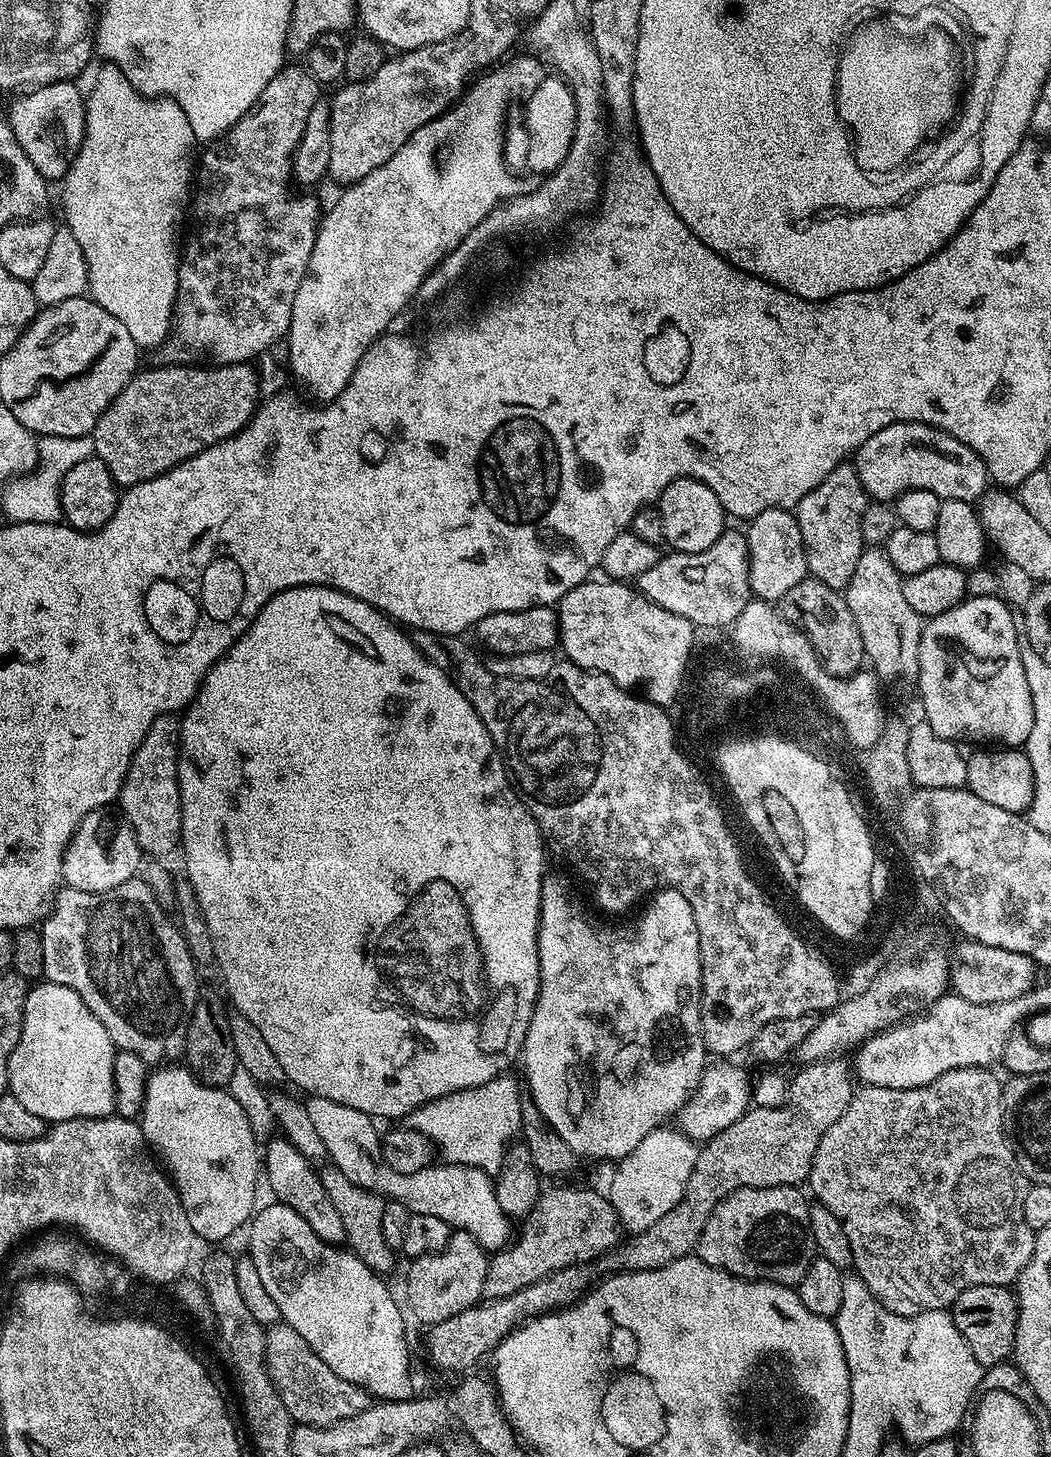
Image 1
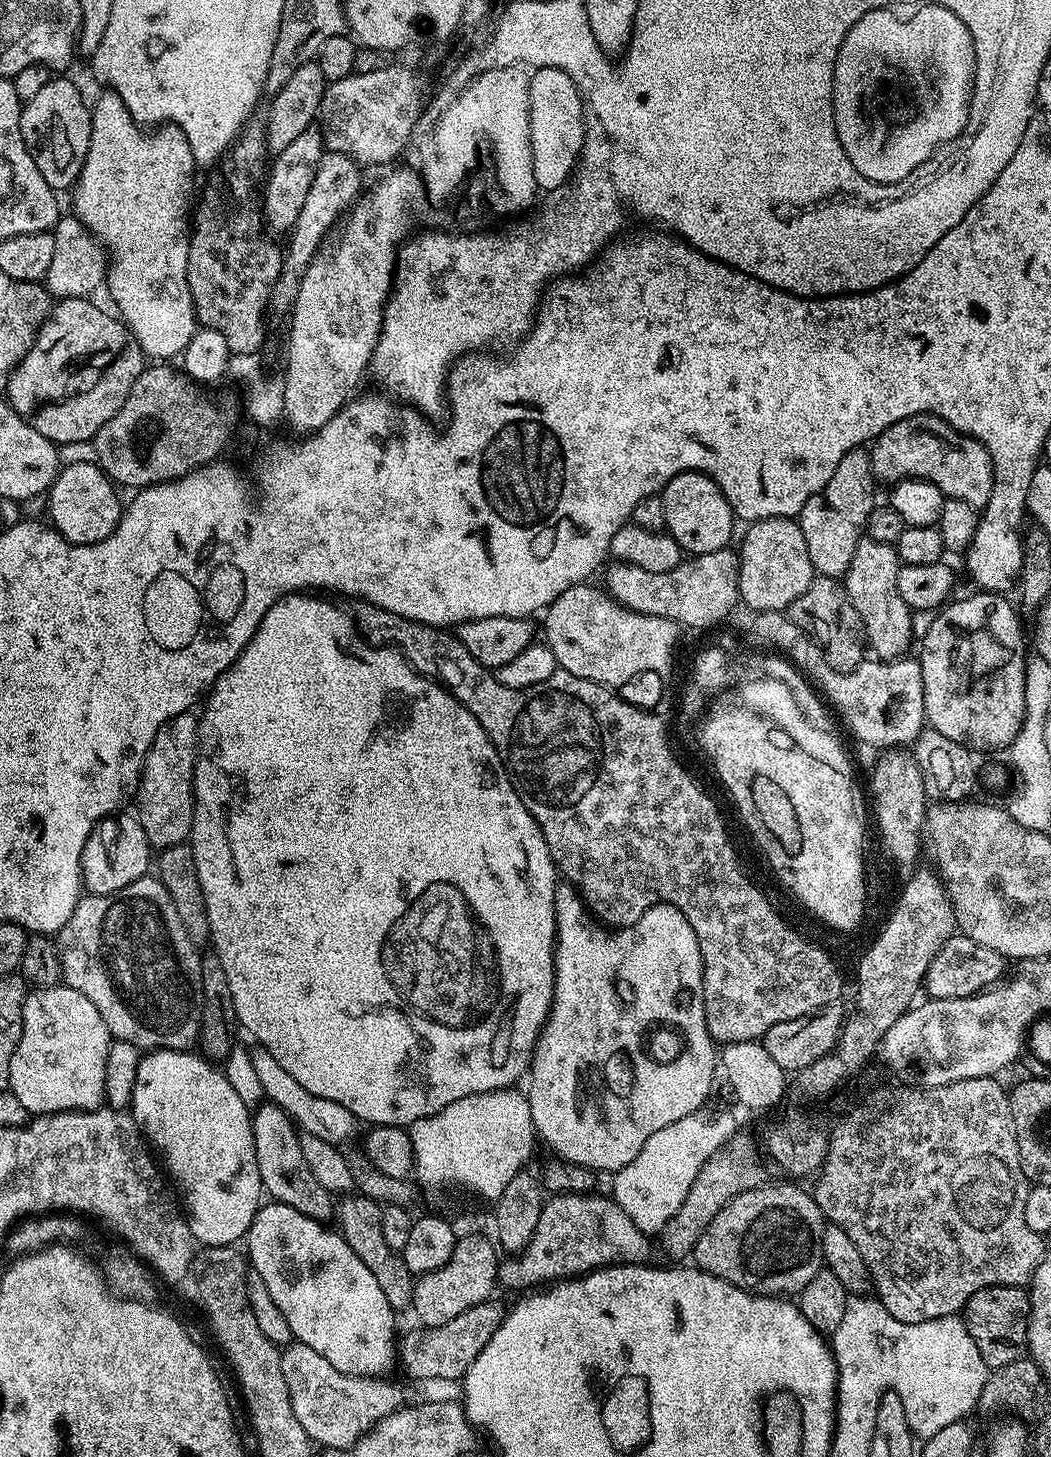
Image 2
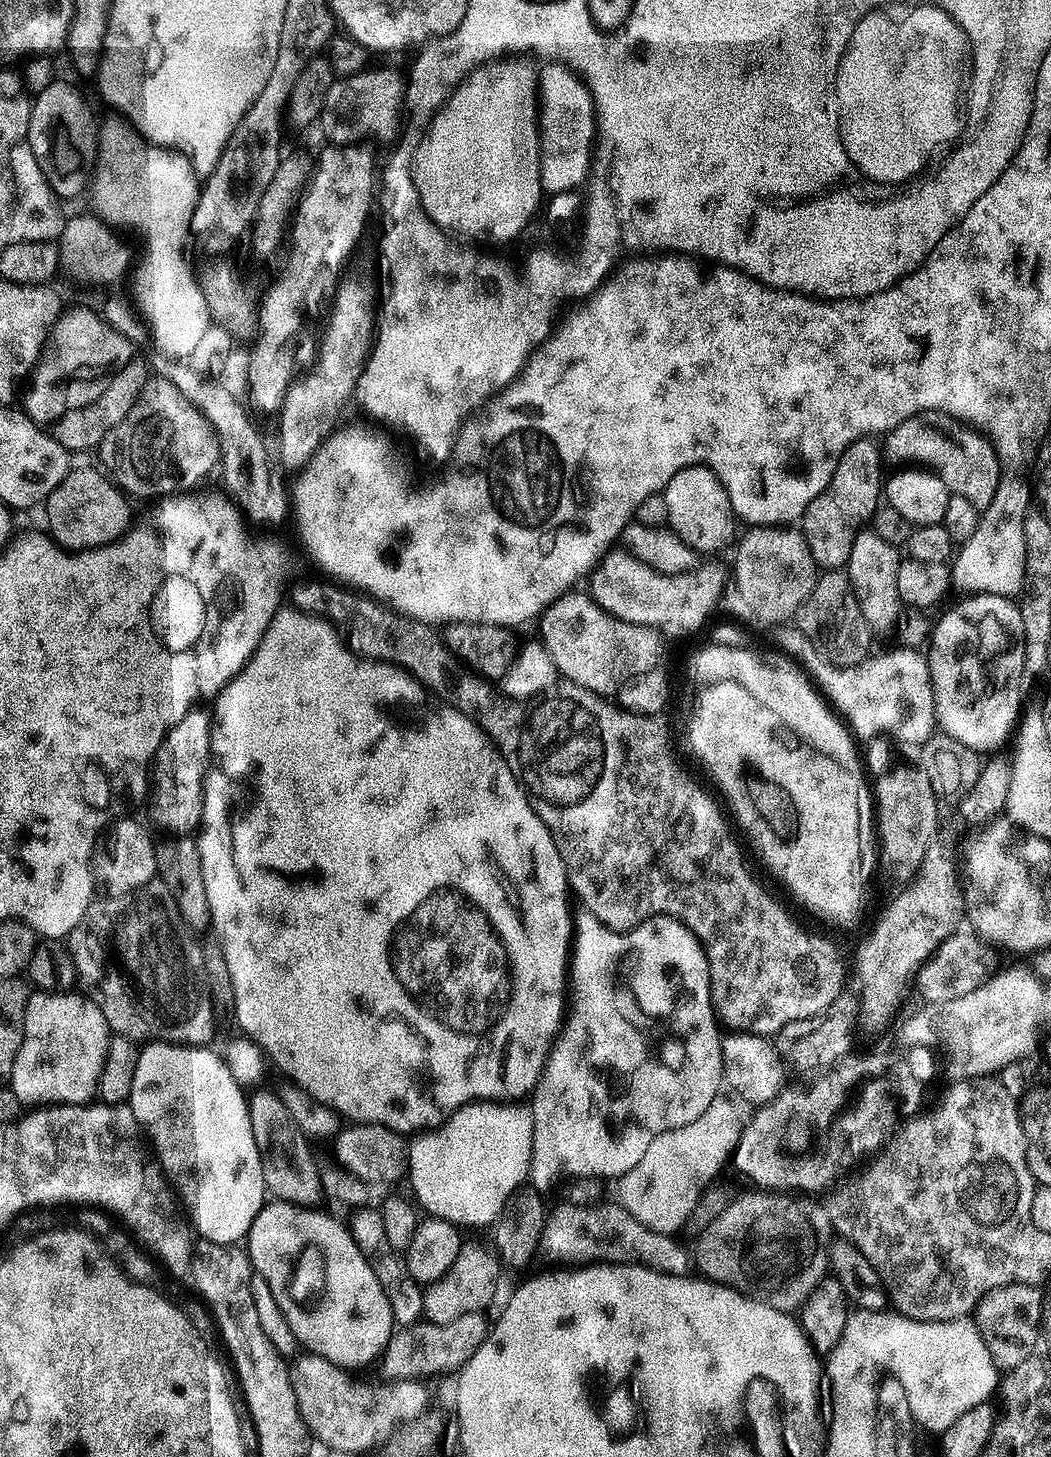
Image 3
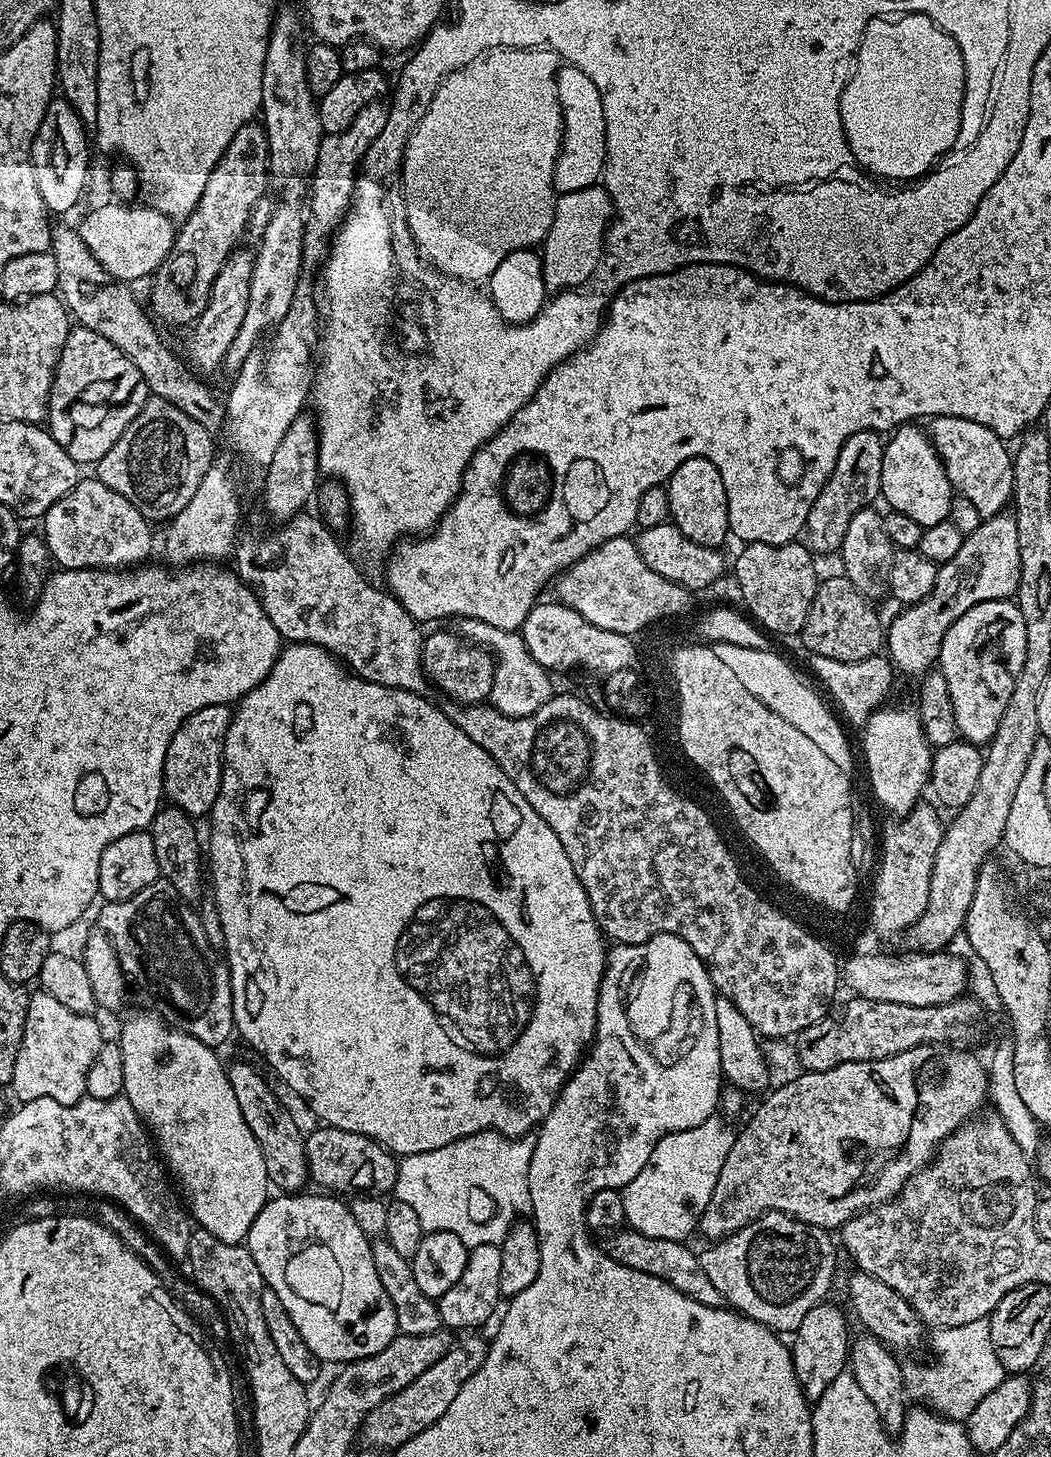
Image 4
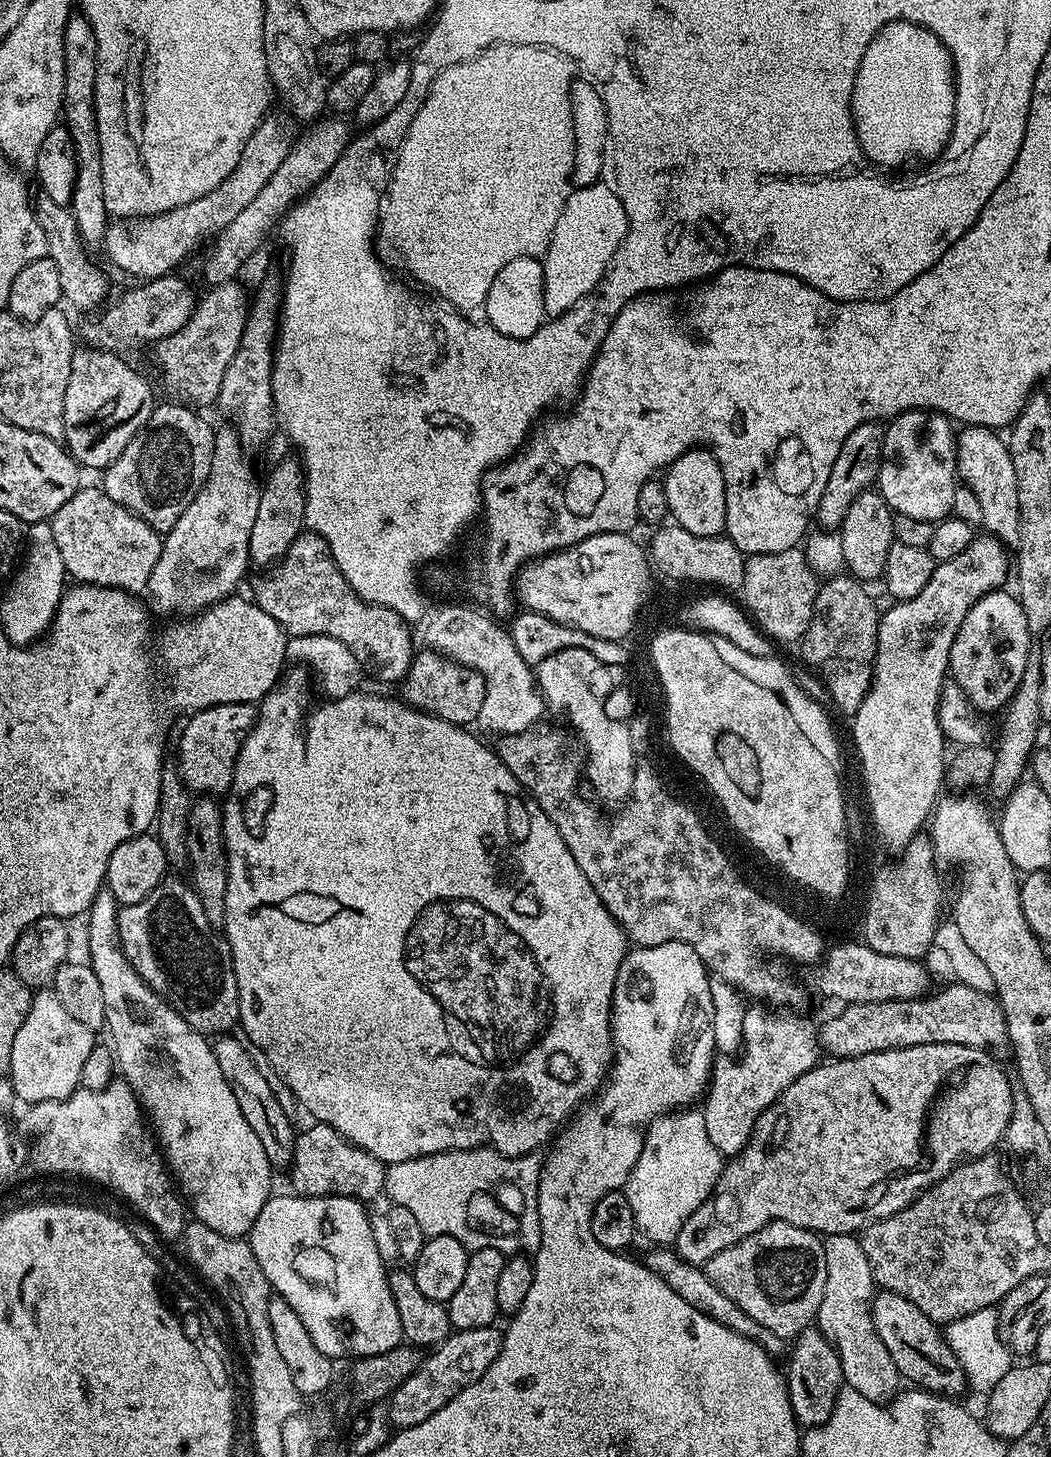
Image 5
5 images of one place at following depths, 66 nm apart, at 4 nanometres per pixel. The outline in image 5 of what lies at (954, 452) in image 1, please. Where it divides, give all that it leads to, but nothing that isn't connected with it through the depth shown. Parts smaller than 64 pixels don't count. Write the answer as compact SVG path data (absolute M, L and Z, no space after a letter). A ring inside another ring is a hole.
M968 426L956 438L956 470L963 487L978 494L982 502L982 528L1014 546L1018 542L1018 474L1014 474L1014 462L1010 462L1010 450L1003 435L991 428Z

